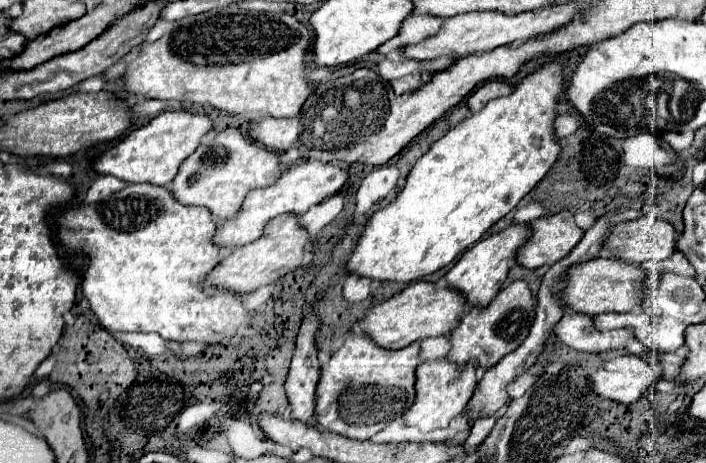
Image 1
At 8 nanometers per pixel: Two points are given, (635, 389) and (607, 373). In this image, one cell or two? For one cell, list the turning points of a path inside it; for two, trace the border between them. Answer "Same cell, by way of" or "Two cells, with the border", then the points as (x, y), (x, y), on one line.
Same cell, by way of (625, 380)

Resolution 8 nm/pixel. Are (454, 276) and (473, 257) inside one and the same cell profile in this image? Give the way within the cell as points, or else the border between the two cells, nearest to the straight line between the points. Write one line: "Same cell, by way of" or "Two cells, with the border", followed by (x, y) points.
Same cell, by way of (463, 265)

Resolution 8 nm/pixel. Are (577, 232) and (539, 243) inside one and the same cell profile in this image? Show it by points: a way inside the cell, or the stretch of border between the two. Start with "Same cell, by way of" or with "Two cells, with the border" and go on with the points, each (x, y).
Same cell, by way of (551, 241)

